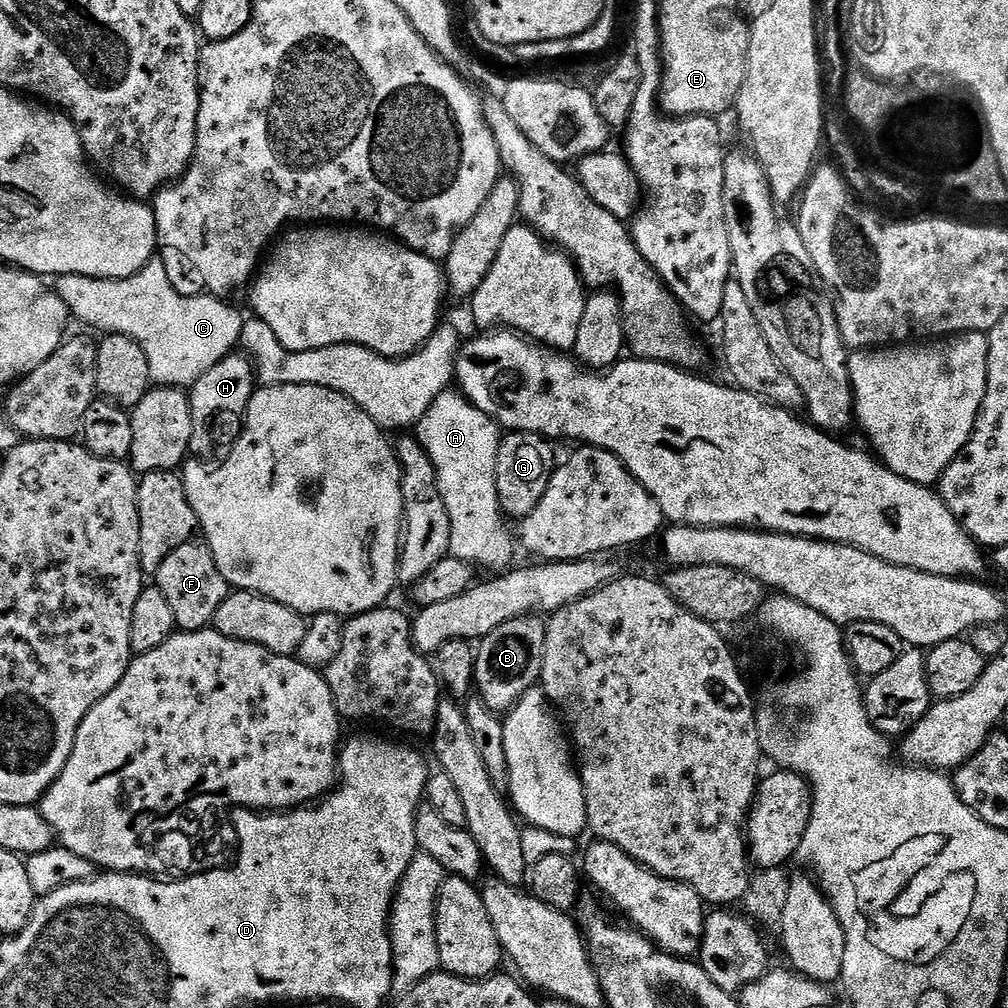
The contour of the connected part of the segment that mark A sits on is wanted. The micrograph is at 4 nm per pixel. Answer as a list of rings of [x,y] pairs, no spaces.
[[[443,392],[430,410],[415,425],[414,435],[426,450],[438,474],[438,490],[450,514],[449,553],[462,558],[477,569],[504,570],[512,560],[514,536],[508,533],[506,517],[500,511],[496,459],[502,439],[502,429],[495,420],[478,410],[463,392]]]

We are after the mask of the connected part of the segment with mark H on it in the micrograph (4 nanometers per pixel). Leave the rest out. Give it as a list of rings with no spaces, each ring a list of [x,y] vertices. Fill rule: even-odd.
[[[233,351],[232,355],[222,358],[218,366],[210,366],[198,382],[194,382],[188,392],[190,414],[192,415],[192,433],[190,434],[189,453],[194,457],[208,456],[212,452],[212,427],[223,416],[243,417],[248,410],[250,398],[255,394],[258,385],[256,370],[251,360],[243,351]]]

